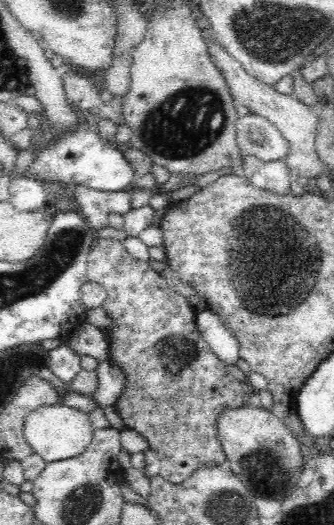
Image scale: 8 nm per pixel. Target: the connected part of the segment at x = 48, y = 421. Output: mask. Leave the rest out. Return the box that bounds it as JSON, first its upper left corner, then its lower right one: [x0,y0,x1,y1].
[23,403,95,463]

